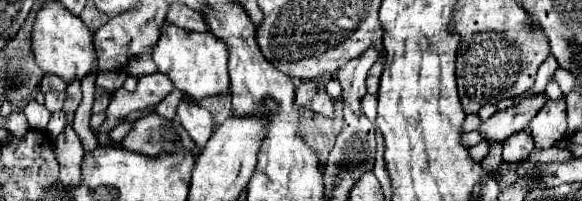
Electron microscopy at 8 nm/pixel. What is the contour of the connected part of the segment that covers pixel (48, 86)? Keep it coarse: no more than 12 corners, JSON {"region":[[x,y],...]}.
{"region":[[46,74],[42,78],[40,91],[46,93],[56,87],[62,92],[68,83],[58,76]]}

